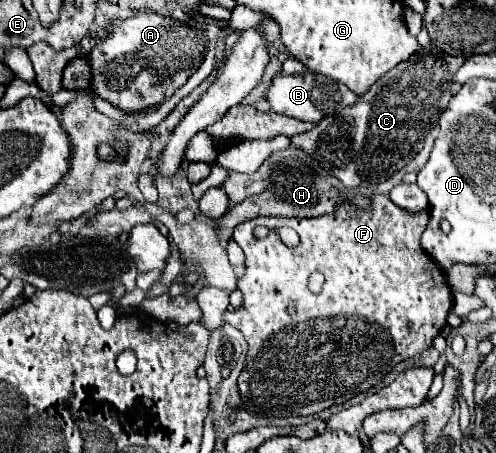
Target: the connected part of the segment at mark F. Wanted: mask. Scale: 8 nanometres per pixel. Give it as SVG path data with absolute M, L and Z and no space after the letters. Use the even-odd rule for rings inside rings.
M374 193L370 197L370 211L368 209L360 209L356 205L350 203L338 203L334 213L330 215L322 215L316 219L284 219L284 217L254 217L248 219L240 225L236 225L232 239L244 249L246 255L246 271L242 275L242 279L238 281L238 289L242 291L242 305L236 310L227 310L224 315L226 323L232 323L234 327L238 327L244 335L244 339L248 341L248 355L244 361L244 369L238 377L238 389L240 389L240 397L246 405L248 411L256 413L256 415L264 415L264 417L292 417L292 415L314 415L322 409L328 409L332 405L344 403L346 399L368 391L374 385L374 379L378 377L378 381L390 373L390 369L408 359L414 357L422 351L426 351L432 345L432 339L440 333L440 329L446 325L446 317L448 311L452 307L452 291L446 283L446 273L432 261L432 257L428 257L428 253L424 253L424 249L420 247L420 235L424 233L426 225L430 221L430 213L428 209L424 209L424 213L404 213L404 209L400 209L394 201L390 201L388 195L382 193ZM256 225L264 225L270 229L270 233L264 239L254 239L252 237L252 229ZM278 227L290 227L298 233L300 243L296 247L286 247L280 237L274 233L274 229ZM320 271L322 275L326 275L324 287L320 289L320 293L312 293L308 289L308 279L312 273ZM294 305L294 313L288 313L288 307Z

